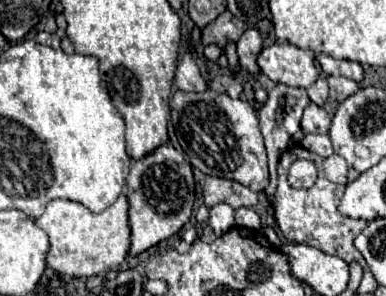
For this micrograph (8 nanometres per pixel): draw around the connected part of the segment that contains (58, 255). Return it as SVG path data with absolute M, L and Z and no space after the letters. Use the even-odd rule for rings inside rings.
M120 195L116 203L112 203L102 213L94 213L80 203L66 199L50 201L44 215L36 219L36 225L44 229L50 237L50 251L46 263L54 271L70 277L94 277L110 271L112 267L118 267L130 251L128 209L130 207L126 195Z

